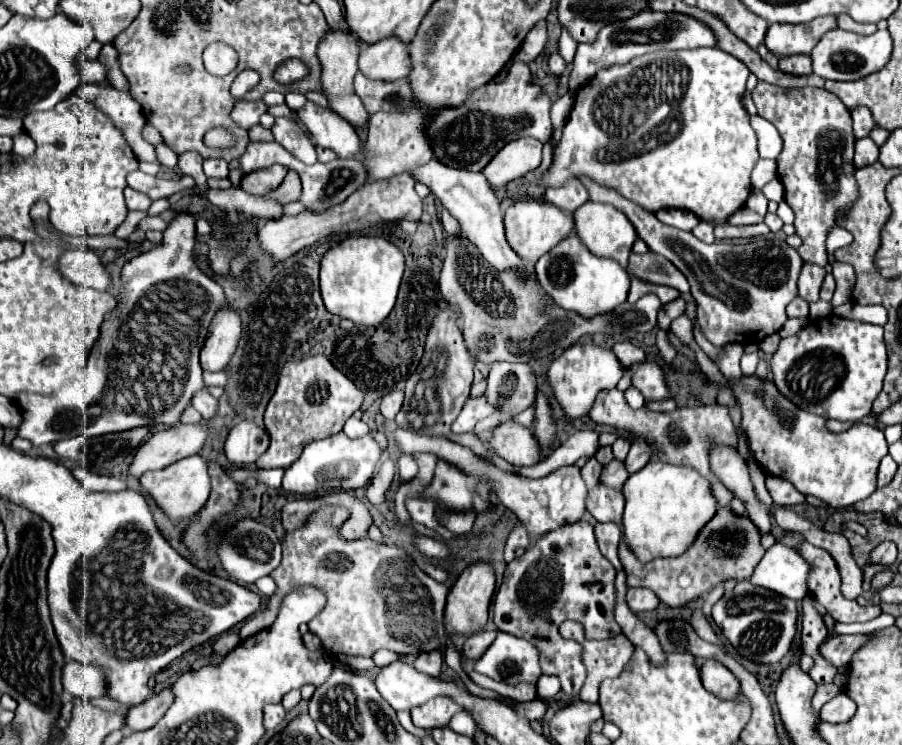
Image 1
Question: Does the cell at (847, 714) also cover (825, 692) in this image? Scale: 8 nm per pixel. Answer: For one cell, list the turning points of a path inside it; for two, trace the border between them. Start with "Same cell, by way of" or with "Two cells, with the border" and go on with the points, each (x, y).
Two cells, with the border (819, 715), (821, 708), (827, 702), (829, 702), (829, 700), (835, 698), (835, 696), (837, 696), (837, 694), (839, 694), (839, 692), (841, 691)

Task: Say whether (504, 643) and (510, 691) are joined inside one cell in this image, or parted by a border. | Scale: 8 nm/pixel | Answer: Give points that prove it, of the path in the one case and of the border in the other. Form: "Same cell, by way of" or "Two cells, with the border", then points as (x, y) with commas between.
Two cells, with the border (474, 671), (488, 676), (497, 682), (505, 682), (505, 684), (513, 686), (524, 683), (536, 685)

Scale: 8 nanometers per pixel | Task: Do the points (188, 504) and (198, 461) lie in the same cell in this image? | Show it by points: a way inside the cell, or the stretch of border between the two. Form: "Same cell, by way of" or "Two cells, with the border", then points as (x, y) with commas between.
Same cell, by way of (199, 483)

